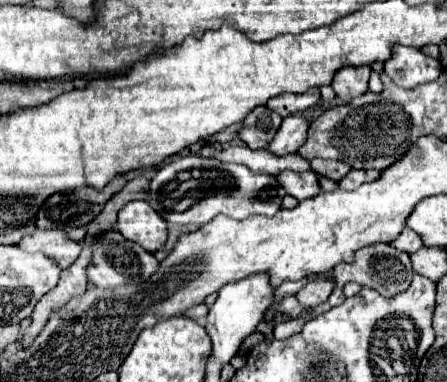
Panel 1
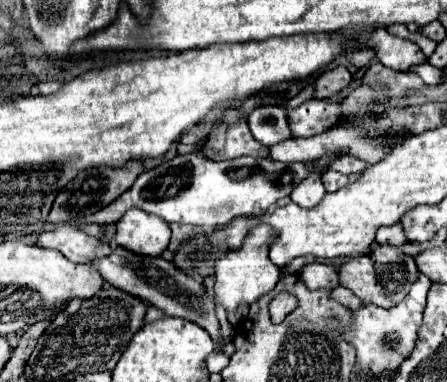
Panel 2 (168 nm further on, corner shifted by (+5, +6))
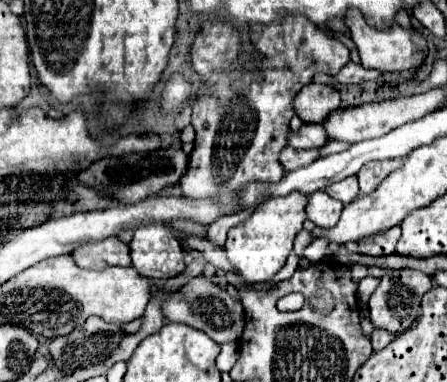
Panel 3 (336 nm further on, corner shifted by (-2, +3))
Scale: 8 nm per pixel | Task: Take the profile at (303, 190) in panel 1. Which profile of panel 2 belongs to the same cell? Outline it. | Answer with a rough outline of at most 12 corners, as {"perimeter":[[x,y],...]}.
{"perimeter":[[320,176],[302,180],[290,194],[302,208],[314,208],[326,190]]}

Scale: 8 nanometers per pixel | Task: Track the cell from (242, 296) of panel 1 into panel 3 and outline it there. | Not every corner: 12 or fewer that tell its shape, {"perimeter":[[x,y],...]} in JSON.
{"perimeter":[[307,195],[267,199],[229,231],[225,253],[249,285],[293,251]]}

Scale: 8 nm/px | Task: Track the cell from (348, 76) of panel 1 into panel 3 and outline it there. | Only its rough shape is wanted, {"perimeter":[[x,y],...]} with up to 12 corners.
{"perimeter":[[305,85],[295,113],[305,123],[321,123],[341,105],[331,85]]}

